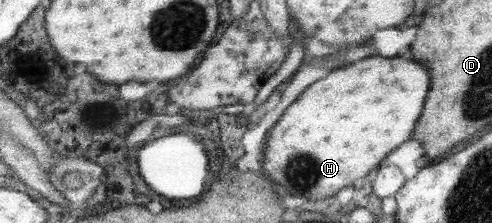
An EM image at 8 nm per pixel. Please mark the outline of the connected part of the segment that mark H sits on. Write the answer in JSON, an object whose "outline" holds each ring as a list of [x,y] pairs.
{"outline":[[[372,56],[364,60],[352,63],[352,66],[346,66],[344,70],[334,70],[328,78],[318,80],[316,84],[312,84],[294,104],[292,104],[286,112],[277,118],[277,124],[272,128],[270,135],[265,143],[265,158],[263,161],[263,172],[270,178],[270,182],[274,182],[283,195],[290,194],[296,196],[309,196],[311,202],[322,200],[324,198],[332,198],[338,190],[348,188],[354,184],[354,180],[368,176],[370,170],[379,168],[384,160],[387,160],[388,154],[394,152],[396,148],[402,146],[404,142],[415,138],[416,126],[420,122],[420,116],[424,112],[424,104],[428,98],[432,86],[432,78],[430,78],[430,70],[421,62],[414,62],[414,59],[384,58],[382,56]]]}

